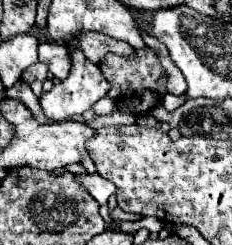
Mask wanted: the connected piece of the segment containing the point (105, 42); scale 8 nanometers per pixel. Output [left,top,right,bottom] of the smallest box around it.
[77,31,135,65]

